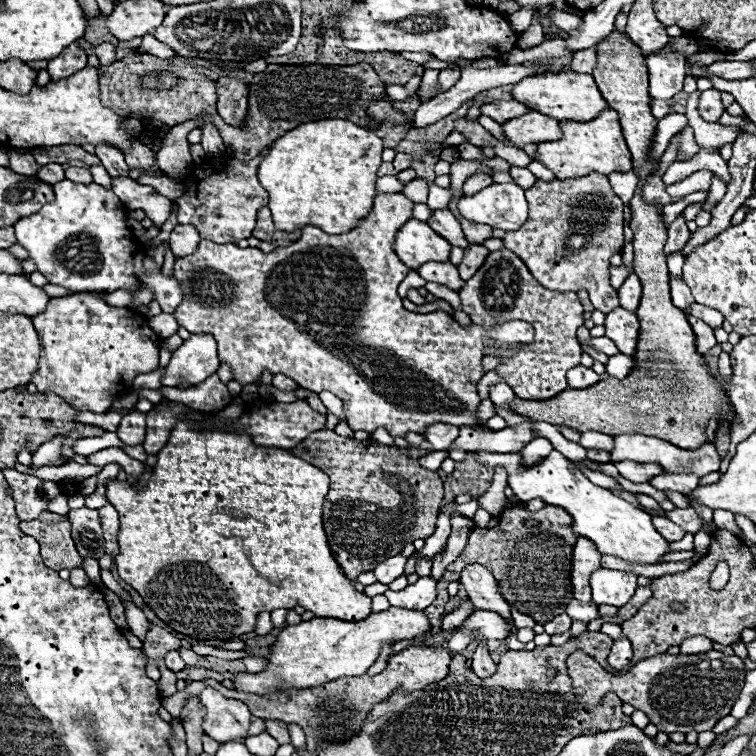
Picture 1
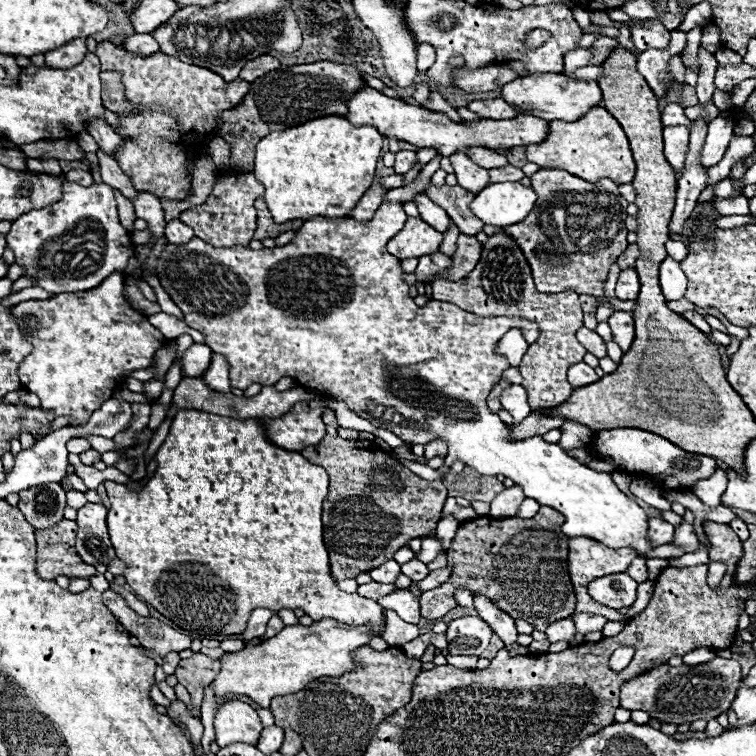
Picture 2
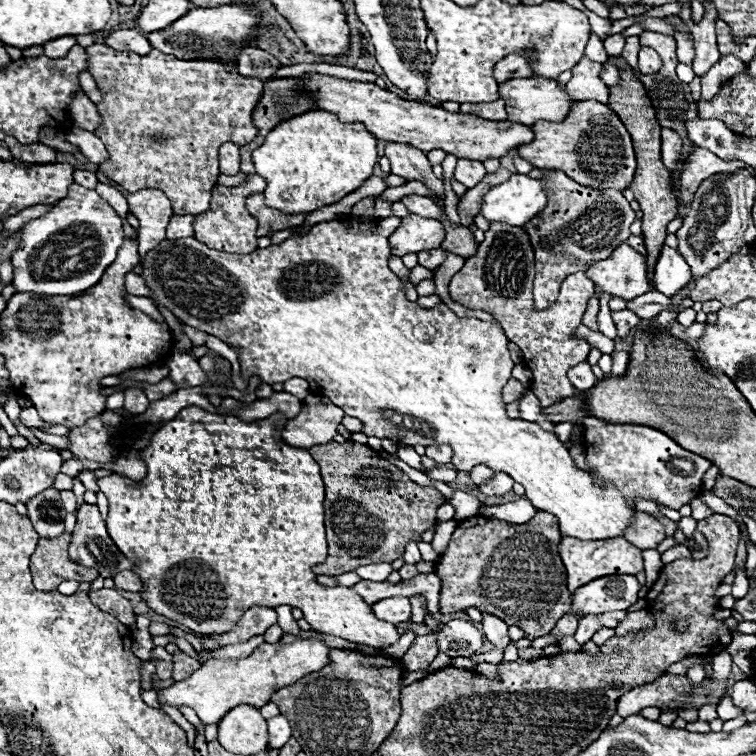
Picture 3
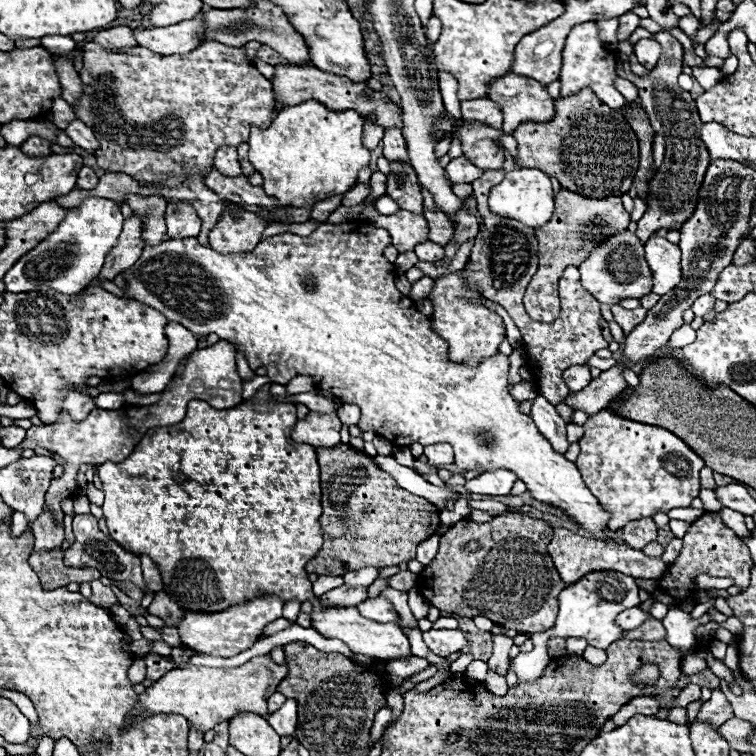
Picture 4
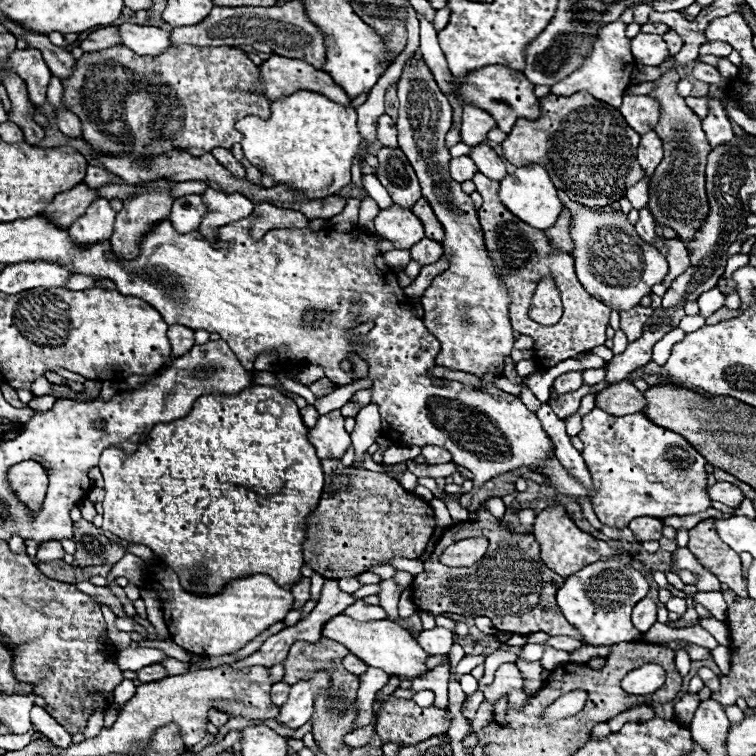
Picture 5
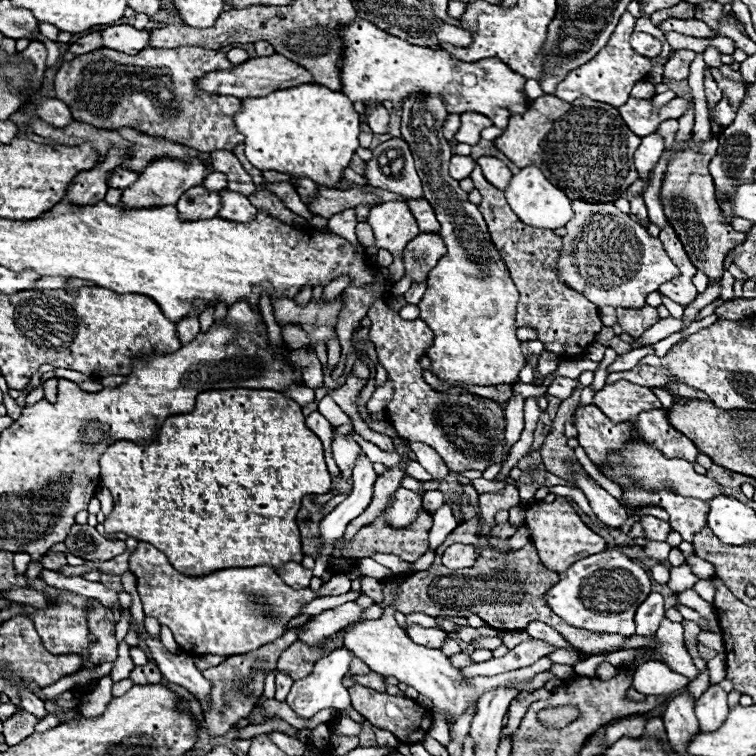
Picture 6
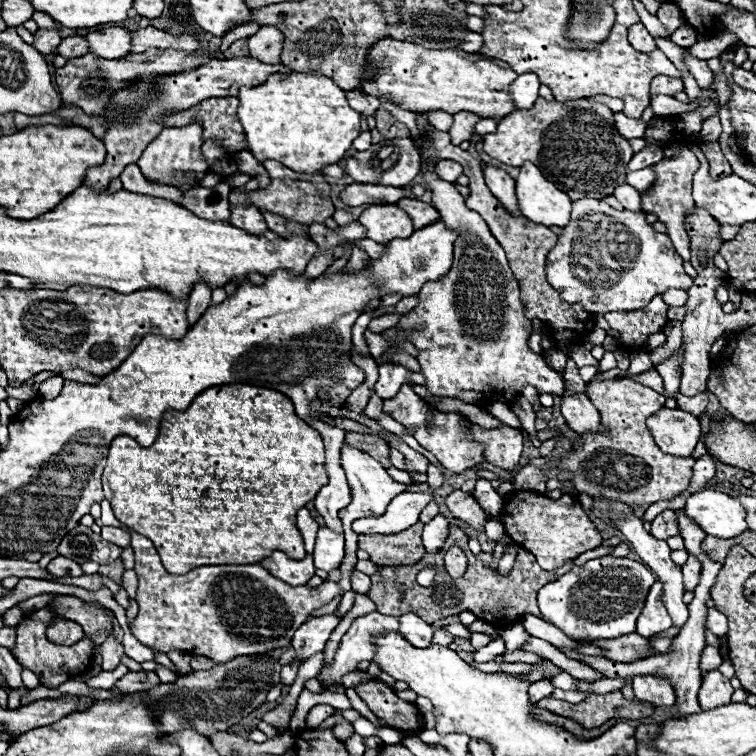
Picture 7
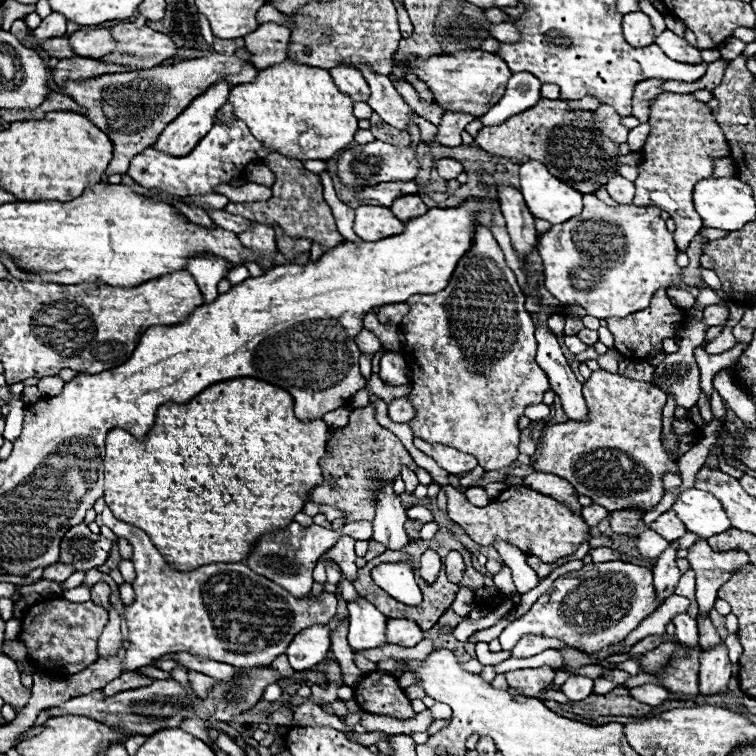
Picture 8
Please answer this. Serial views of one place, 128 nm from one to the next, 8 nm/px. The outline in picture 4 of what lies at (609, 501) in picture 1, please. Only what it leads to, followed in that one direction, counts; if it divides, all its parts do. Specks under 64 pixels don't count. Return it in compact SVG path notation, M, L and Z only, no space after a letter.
M326 222L310 236L272 236L246 254L220 254L202 246L196 238L170 238L158 246L144 246L140 260L124 272L128 280L124 290L194 334L214 332L220 338L236 342L250 368L266 368L274 384L288 384L298 374L310 376L318 390L360 408L360 430L368 428L394 446L448 442L454 446L454 464L460 470L474 470L478 466L486 470L512 470L538 502L560 508L580 528L604 536L610 512L586 488L576 464L552 448L530 416L518 412L518 402L506 388L508 356L498 352L496 356L488 356L488 360L480 360L476 366L452 364L448 360L448 342L432 332L432 318L416 310L412 302L408 304L396 290L394 266L384 258L388 246L388 230L364 222Z

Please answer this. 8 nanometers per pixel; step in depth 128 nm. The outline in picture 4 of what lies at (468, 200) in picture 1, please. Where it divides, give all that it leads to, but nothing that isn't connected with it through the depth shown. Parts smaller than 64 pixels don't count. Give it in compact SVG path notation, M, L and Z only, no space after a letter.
M520 168L520 170L506 172L504 180L492 186L488 204L490 210L496 212L498 216L520 220L522 224L528 224L532 228L544 226L552 218L552 210L554 210L554 194L552 194L550 178L538 168Z

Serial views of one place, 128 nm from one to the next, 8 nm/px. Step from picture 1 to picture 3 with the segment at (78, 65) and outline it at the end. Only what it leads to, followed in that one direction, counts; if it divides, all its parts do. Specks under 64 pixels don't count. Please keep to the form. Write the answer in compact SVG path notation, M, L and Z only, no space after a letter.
M60 36L44 46L44 54L48 58L64 58L64 56L68 56L68 52L74 44L76 44L74 36Z

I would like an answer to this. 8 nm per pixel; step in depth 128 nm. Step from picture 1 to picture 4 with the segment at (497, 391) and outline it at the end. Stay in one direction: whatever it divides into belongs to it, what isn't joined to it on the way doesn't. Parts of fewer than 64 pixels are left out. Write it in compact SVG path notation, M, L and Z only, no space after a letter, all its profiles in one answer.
M536 396L532 400L532 410L530 410L532 420L536 422L538 430L552 442L552 446L564 454L570 446L570 442L566 440L566 420L560 418L560 414L556 412L556 408L546 402L542 396Z

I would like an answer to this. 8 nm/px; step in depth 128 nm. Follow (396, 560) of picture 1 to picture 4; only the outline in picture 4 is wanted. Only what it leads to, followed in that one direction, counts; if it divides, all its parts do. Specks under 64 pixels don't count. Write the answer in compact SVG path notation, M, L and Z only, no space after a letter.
M369 566L360 568L360 572L348 572L344 576L344 584L348 586L370 586L379 576L379 568Z

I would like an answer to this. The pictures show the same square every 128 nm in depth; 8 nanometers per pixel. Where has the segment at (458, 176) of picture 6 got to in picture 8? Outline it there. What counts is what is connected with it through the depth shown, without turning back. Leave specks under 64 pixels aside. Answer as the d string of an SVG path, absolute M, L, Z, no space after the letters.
M450 158L438 160L438 162L436 162L436 170L438 170L440 178L444 178L444 180L454 180L460 172L464 172L462 164L456 162L456 160L450 160Z

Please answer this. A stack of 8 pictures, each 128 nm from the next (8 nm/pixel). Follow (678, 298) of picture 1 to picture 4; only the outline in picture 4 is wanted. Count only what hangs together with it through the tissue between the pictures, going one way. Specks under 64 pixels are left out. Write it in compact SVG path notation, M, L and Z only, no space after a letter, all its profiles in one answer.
M654 234L644 244L644 254L654 278L654 294L668 294L676 284L680 284L680 248L678 244L668 242L666 238Z

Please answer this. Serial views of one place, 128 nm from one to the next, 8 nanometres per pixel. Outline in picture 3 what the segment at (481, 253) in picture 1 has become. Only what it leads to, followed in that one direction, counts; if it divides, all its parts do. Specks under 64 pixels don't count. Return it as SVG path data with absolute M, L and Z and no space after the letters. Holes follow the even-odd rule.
M446 216L442 218L442 224L446 228L446 238L442 242L444 248L448 248L448 252L468 260L468 256L474 256L476 254L476 248L478 248L478 242L474 240L474 232L470 228L464 228L464 226L458 226L458 228L450 228ZM417 265L410 270L409 280L414 286L425 279L433 279L434 275L431 270L428 270L420 265Z

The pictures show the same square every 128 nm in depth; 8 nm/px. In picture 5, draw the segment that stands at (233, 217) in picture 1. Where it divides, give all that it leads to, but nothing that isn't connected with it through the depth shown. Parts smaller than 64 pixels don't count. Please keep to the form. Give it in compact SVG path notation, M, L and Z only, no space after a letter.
M258 204L258 210L254 212L256 220L252 222L252 240L260 240L264 232L272 228L306 228L308 218L302 212L296 210L280 210L272 204Z

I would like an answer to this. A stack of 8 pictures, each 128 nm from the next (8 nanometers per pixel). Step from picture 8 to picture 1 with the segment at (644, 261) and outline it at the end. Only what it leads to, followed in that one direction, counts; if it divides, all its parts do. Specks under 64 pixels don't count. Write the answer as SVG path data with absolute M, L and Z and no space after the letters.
M630 274L617 292L620 307L635 312L642 295L642 286L638 276Z

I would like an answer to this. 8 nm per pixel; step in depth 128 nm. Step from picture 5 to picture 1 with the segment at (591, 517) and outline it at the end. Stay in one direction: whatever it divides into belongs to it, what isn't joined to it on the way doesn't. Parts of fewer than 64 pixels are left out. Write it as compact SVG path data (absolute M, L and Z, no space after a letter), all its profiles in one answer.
M654 516L652 518L652 522L654 522L654 526L656 526L656 530L668 540L668 542L678 542L678 540L682 540L684 538L684 530L678 526L678 524L674 524L672 520L668 520L668 518L662 518L662 516Z

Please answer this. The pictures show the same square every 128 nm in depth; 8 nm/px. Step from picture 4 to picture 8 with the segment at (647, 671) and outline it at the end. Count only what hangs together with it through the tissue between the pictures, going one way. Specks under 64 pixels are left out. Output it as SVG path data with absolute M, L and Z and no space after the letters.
M644 684L630 690L630 694L640 702L650 706L658 706L666 700L670 700L670 692L663 687L654 684Z

